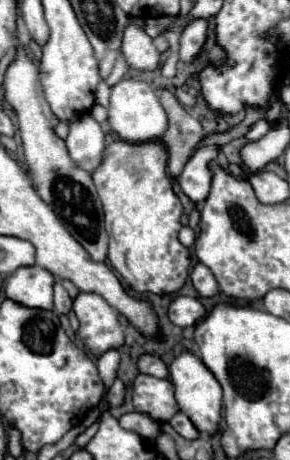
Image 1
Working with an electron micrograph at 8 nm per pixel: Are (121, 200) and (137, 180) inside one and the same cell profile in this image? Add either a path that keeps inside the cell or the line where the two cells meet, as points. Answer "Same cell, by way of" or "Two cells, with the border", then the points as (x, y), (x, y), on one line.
Same cell, by way of (123, 189)

